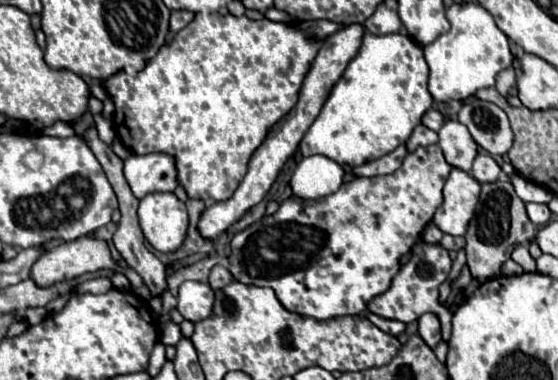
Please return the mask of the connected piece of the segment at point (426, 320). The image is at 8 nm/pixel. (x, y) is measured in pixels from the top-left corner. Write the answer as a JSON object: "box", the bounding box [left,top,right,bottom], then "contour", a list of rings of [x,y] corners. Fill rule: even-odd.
{"box":[419,313,441,349],"contour":[[[431,313],[423,315],[419,319],[419,337],[433,349],[439,341],[441,341],[441,327],[439,327],[439,319]]]}

